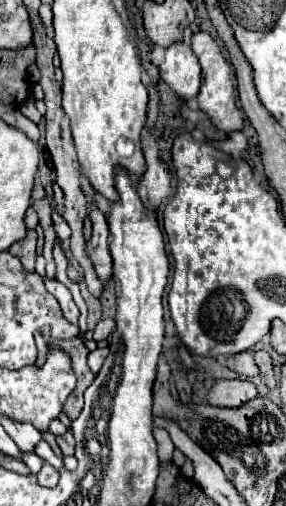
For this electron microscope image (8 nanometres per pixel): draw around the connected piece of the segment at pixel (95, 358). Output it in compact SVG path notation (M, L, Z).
M97 348L97 350L93 350L93 352L89 354L89 368L91 368L93 372L99 372L99 368L103 366L103 362L105 362L105 358L107 358L107 354L109 354L109 348Z

